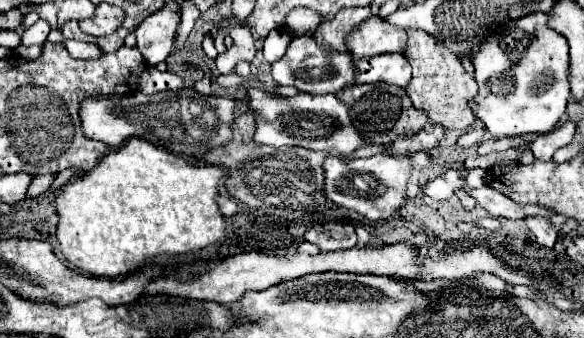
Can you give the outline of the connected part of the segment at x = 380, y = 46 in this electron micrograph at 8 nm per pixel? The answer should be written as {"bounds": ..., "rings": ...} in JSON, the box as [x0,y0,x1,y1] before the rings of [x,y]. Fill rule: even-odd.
{"bounds":[346,17,406,59],"rings":[[[368,17],[346,39],[346,45],[354,57],[370,59],[382,53],[402,53],[402,49],[406,49],[406,37],[406,29],[392,25],[382,17]]]}

